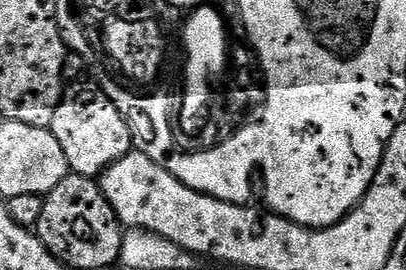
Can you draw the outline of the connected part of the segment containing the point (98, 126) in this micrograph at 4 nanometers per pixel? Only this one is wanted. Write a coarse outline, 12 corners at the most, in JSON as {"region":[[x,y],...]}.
{"region":[[64,89],[51,129],[75,176],[134,151],[105,91]]}

